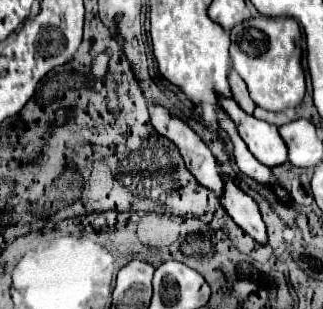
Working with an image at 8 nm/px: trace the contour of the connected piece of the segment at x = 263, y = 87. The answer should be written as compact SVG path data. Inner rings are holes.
M251 17L231 29L231 65L247 83L251 99L255 105L267 111L285 111L287 107L297 107L305 95L305 71L303 71L303 41L301 27L295 19L273 19L273 17Z

